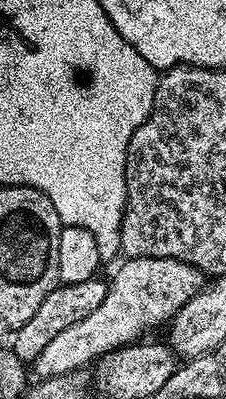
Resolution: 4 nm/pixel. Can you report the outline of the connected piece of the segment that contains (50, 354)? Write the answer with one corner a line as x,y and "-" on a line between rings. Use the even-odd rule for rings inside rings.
139,257
138,259
126,258
125,264
118,269
113,275
113,280
108,280
105,296
103,301
99,301
99,306
91,313
87,313
87,317
83,317
83,321
75,321
75,325
67,325
67,329
63,329
63,333
59,333
54,337
43,353
39,353
39,357
32,360
31,371
35,376
45,381
53,381
58,377
65,377
68,371
73,371
84,365
88,359
91,361
102,357
109,351
113,351
124,344
132,344
134,341
140,340
144,331
149,331
152,327
168,324
177,311
187,304
189,298
195,297
199,290
205,287
207,283
206,276
198,269
192,267
189,263
184,263
178,259
164,259
163,257

